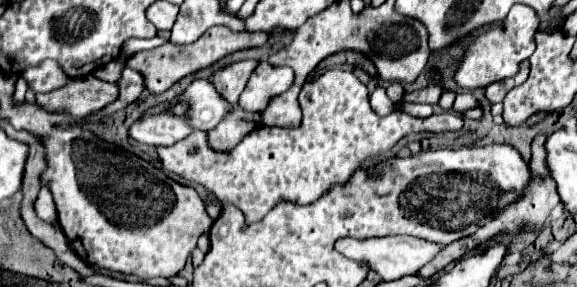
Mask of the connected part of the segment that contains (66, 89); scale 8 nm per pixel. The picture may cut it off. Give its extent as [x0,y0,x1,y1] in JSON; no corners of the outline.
[36,75,118,119]

